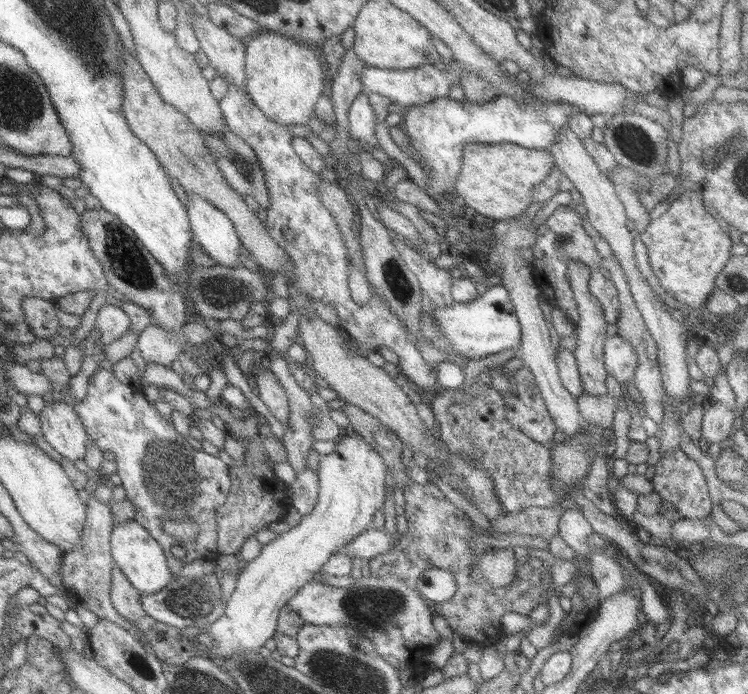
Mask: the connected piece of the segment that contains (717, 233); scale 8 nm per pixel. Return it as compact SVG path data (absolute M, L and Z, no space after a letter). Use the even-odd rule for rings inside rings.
M681 194L669 204L664 214L659 218L650 220L649 225L639 235L640 242L647 250L647 259L649 259L649 267L655 275L661 290L667 296L670 296L678 304L690 308L690 310L705 311L707 297L716 289L715 277L723 269L723 264L732 256L729 250L731 249L731 240L721 228L719 228L715 217L711 217L704 206L699 202L699 196L685 196Z

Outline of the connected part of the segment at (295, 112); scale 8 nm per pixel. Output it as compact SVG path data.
M261 31L245 44L243 70L249 100L269 120L285 126L303 125L325 86L321 60L313 53L313 47L271 31Z

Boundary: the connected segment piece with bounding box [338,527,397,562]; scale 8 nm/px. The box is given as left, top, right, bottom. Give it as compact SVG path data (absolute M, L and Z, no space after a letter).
M367 528L365 531L356 534L339 553L346 554L351 558L360 558L363 562L368 561L370 558L383 554L396 544L395 537L384 533L384 530L378 528Z

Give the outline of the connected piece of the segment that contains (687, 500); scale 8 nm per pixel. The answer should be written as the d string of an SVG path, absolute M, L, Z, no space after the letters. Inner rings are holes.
M681 449L674 450L671 454L663 455L655 464L653 478L650 483L662 500L669 501L675 506L676 511L685 519L708 517L711 510L709 502L709 489L694 460L691 460Z

